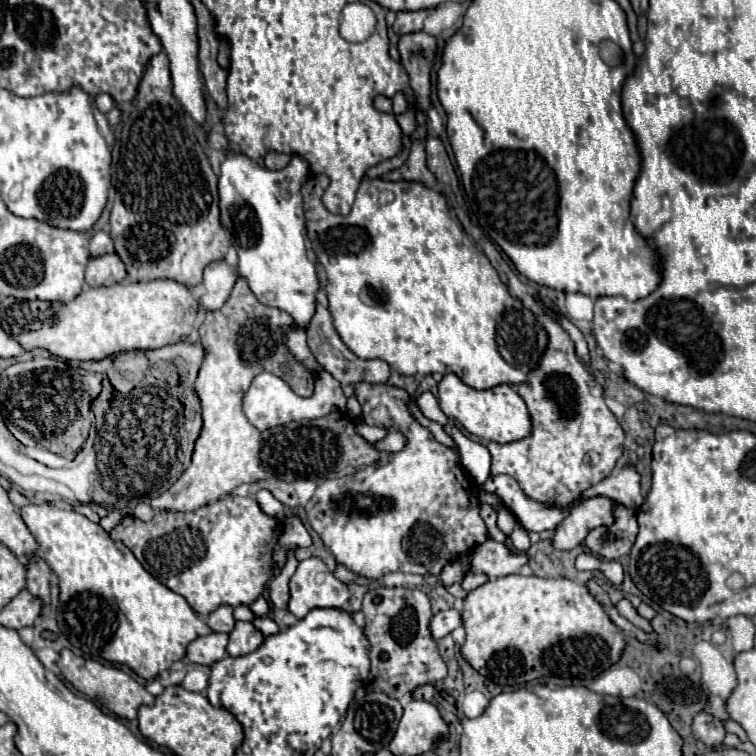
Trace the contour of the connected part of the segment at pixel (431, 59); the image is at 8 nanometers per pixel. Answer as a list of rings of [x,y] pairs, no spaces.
[[[425,31],[401,35],[397,47],[401,63],[409,75],[409,85],[417,95],[419,107],[427,111],[431,107],[431,69],[435,65],[435,59],[439,59],[435,37],[427,35]]]

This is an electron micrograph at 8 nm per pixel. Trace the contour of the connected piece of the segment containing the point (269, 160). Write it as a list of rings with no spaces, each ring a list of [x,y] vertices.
[[[267,153],[263,161],[265,161],[265,167],[267,167],[267,169],[283,169],[283,167],[289,163],[289,155]]]

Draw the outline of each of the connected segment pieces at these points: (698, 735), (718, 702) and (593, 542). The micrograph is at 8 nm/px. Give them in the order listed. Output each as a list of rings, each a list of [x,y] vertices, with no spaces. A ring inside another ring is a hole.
[[[701,711],[693,719],[693,735],[695,735],[695,739],[699,743],[703,743],[705,747],[713,749],[713,747],[717,747],[717,745],[723,743],[725,729],[723,729],[721,721],[717,721],[711,715],[705,715],[705,711]]]
[[[709,695],[707,697],[707,707],[705,707],[707,713],[711,713],[713,717],[717,719],[727,719],[727,711],[725,711],[725,701],[717,695]]]
[[[615,505],[613,519],[615,521],[609,527],[601,525],[601,527],[591,529],[583,541],[583,545],[593,555],[607,559],[607,561],[627,555],[635,543],[635,537],[637,537],[635,511],[621,507],[621,505]]]

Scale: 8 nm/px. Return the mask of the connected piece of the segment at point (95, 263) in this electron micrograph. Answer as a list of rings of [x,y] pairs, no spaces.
[[[115,253],[93,257],[87,263],[85,281],[89,287],[111,285],[111,283],[119,283],[121,279],[125,279],[125,265],[121,263],[121,259],[117,259]]]

